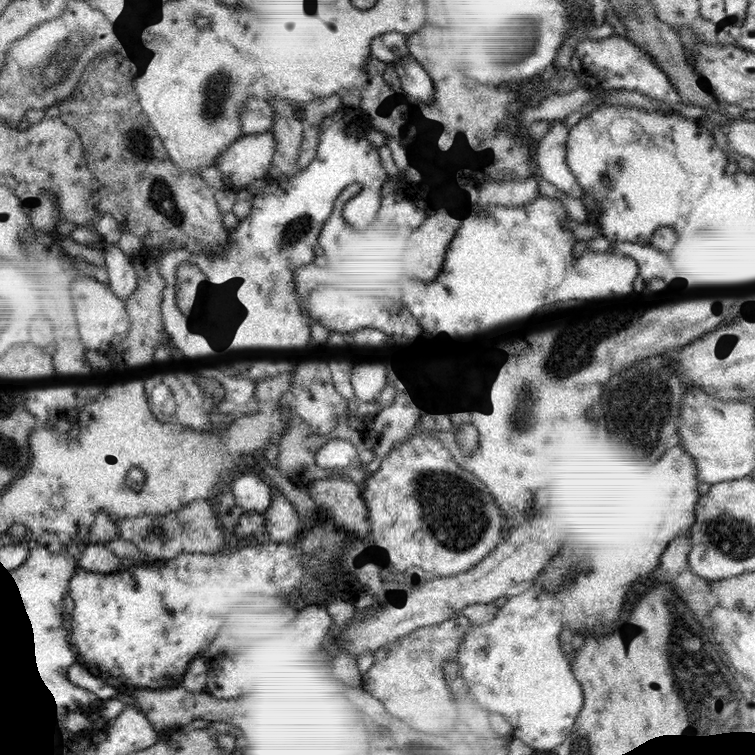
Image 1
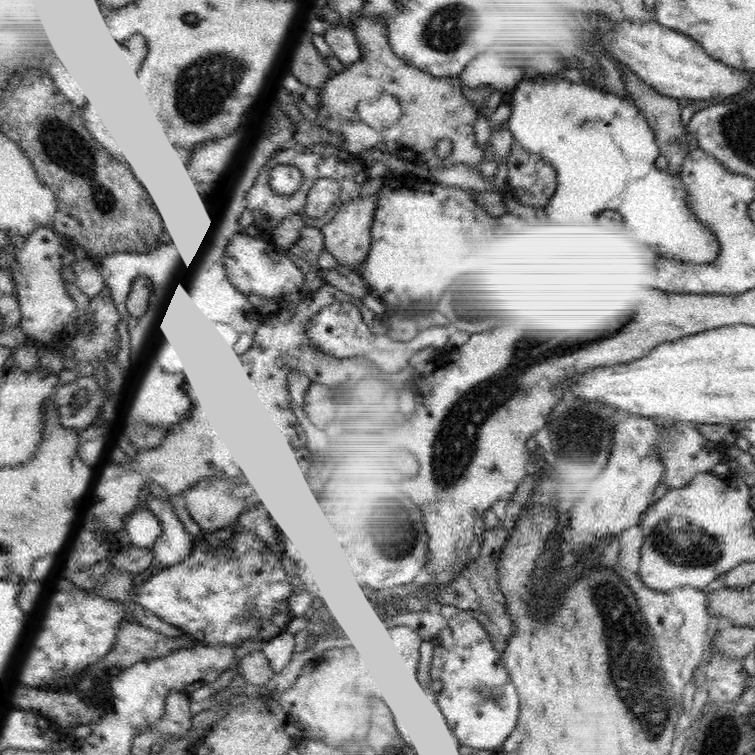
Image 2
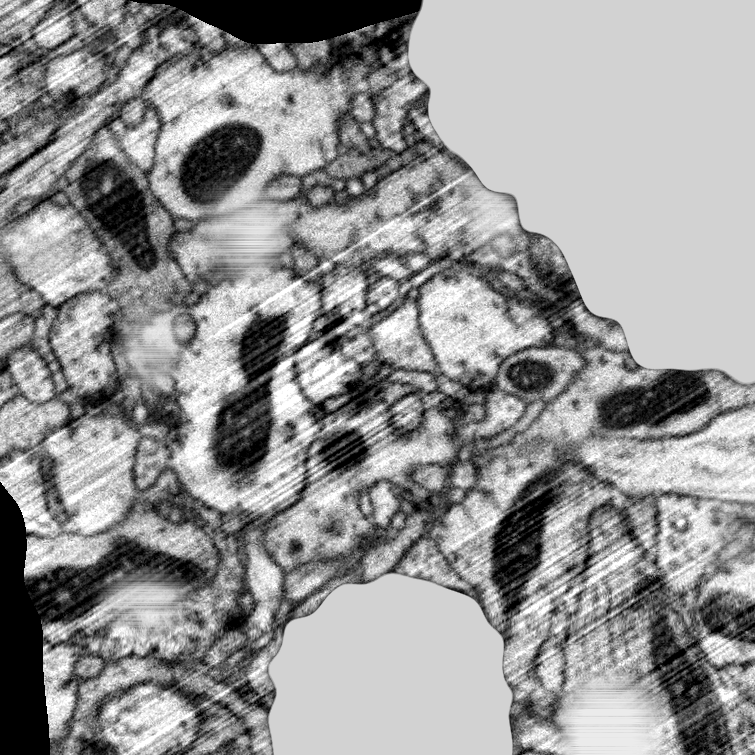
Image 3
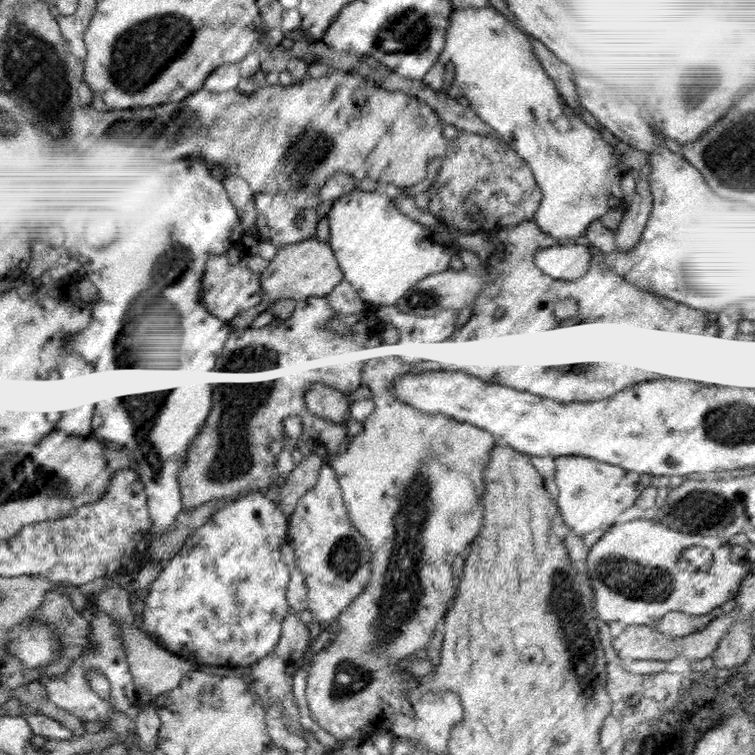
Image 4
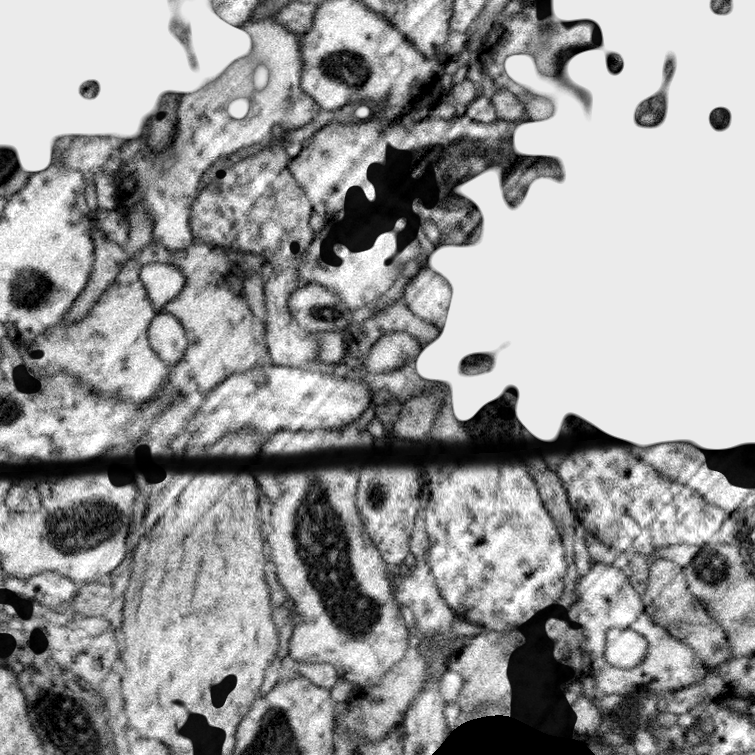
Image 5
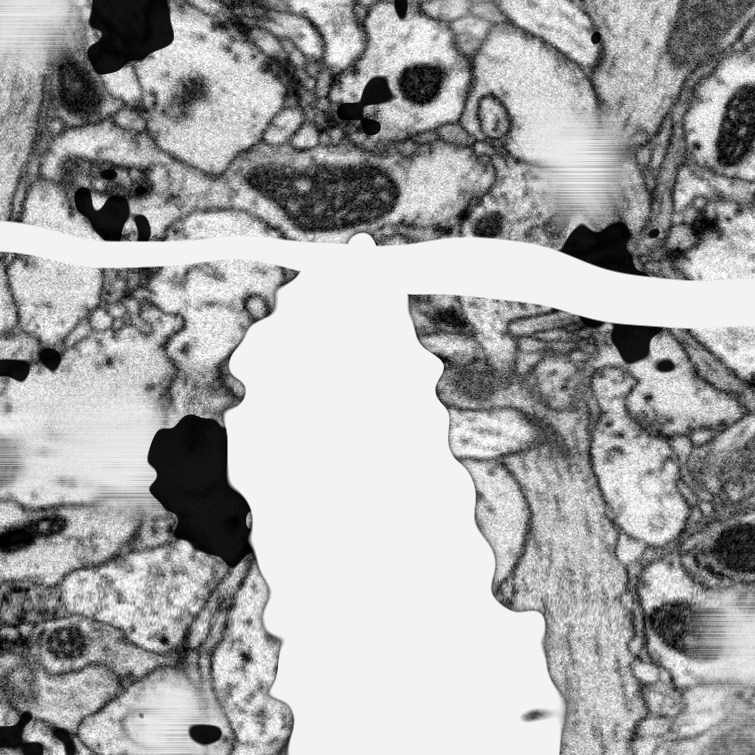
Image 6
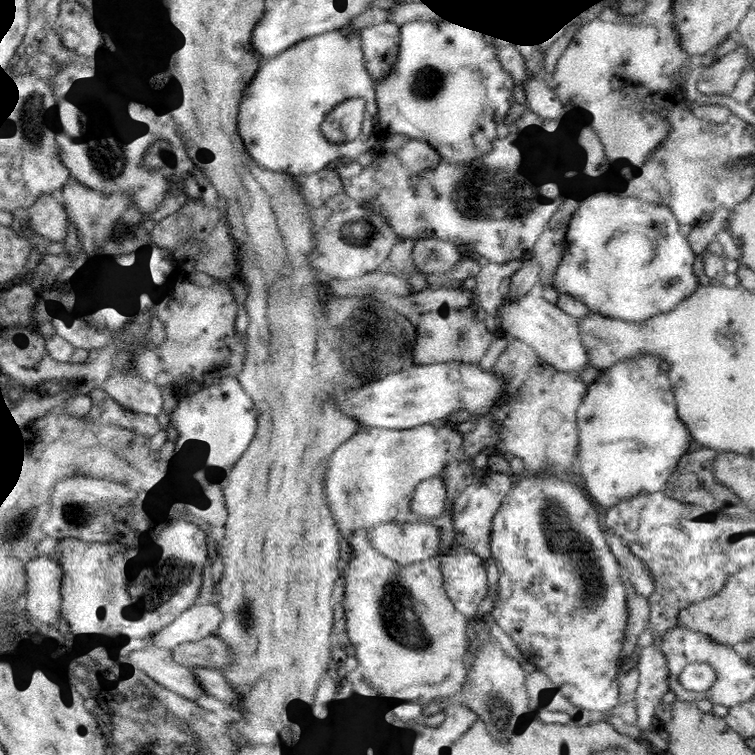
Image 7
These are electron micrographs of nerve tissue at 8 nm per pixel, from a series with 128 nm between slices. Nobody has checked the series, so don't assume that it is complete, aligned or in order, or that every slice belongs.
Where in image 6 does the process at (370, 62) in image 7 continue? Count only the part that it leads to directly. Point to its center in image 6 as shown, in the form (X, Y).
(470, 31)

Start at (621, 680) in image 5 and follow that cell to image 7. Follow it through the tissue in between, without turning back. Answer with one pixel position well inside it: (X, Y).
(736, 682)

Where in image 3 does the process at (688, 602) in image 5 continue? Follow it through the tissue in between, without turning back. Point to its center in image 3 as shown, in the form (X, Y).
(220, 726)

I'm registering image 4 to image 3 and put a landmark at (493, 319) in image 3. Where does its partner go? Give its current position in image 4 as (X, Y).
(411, 242)

